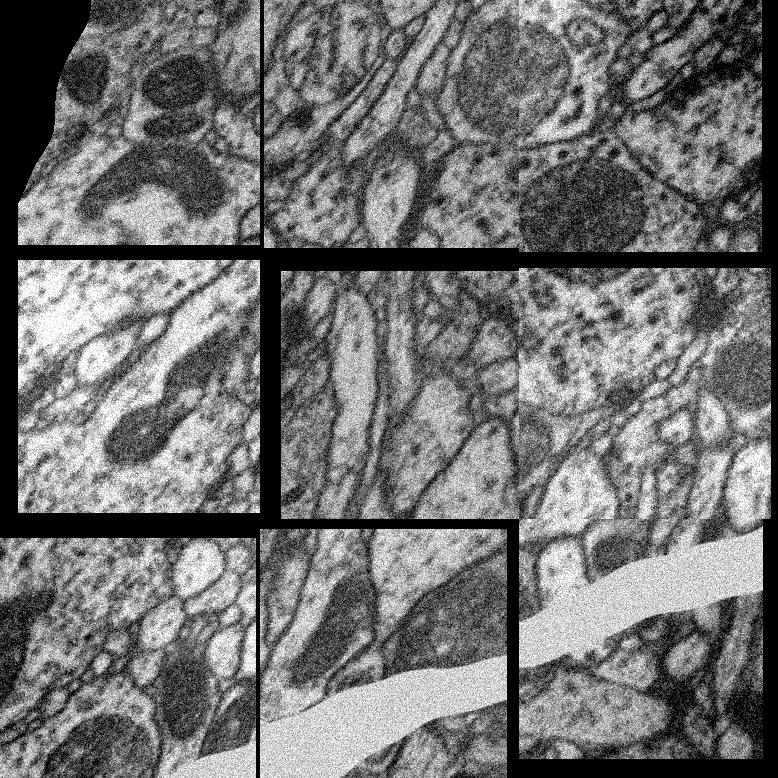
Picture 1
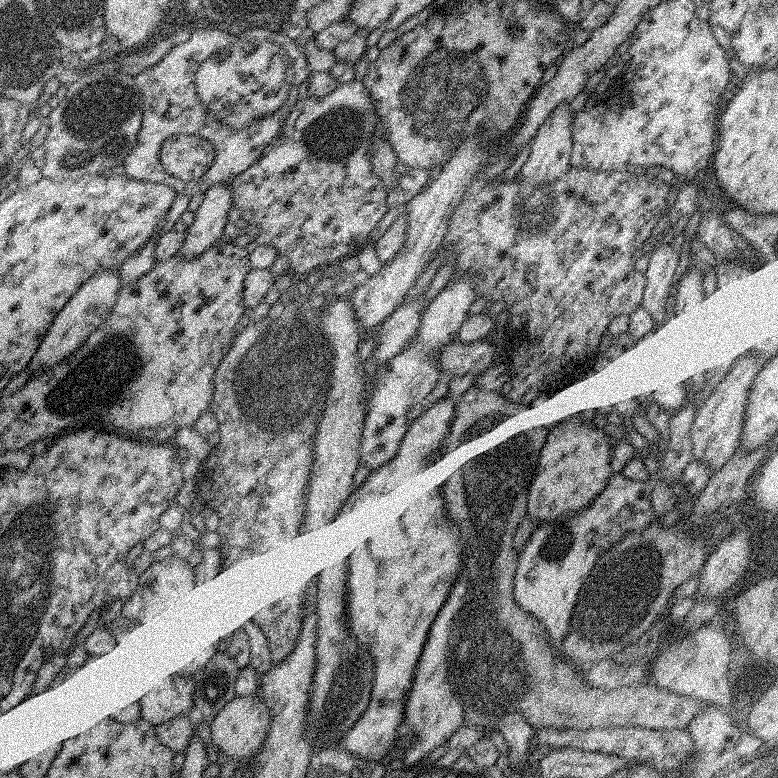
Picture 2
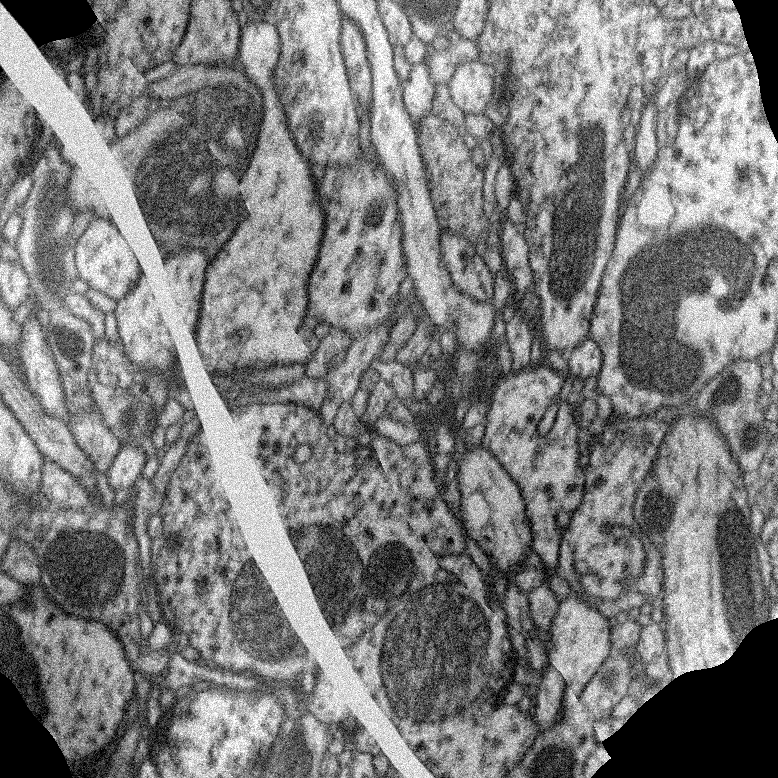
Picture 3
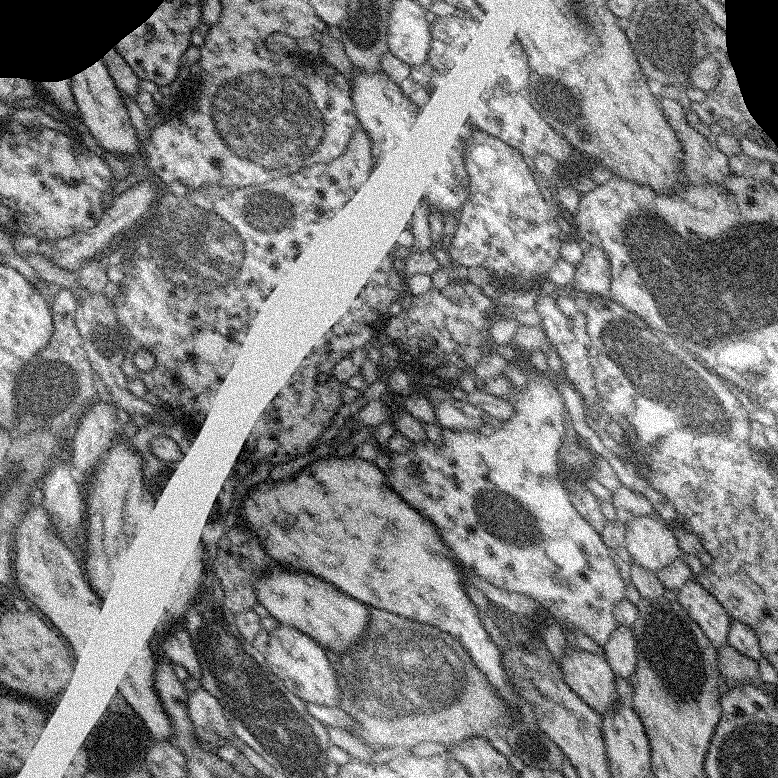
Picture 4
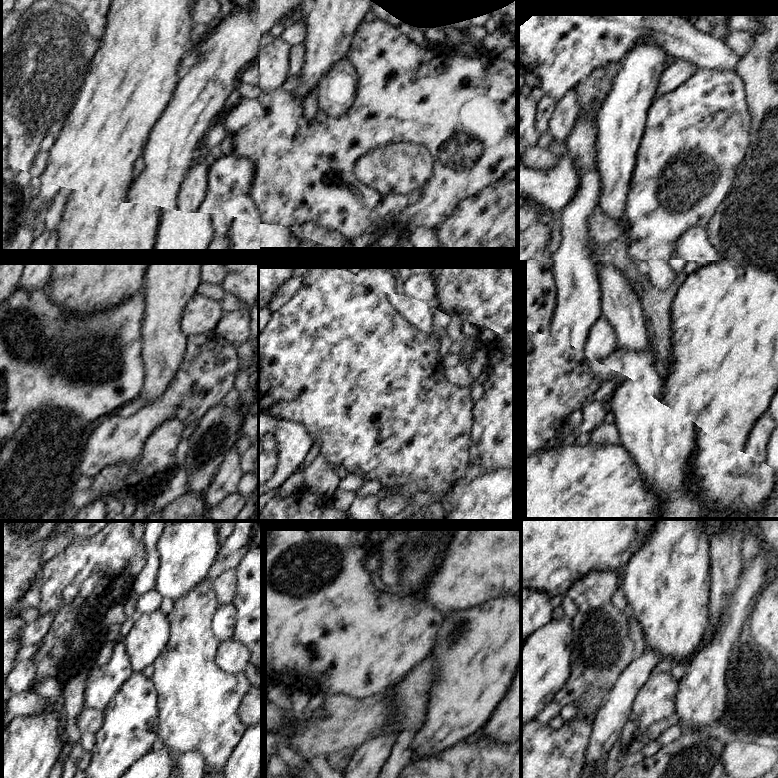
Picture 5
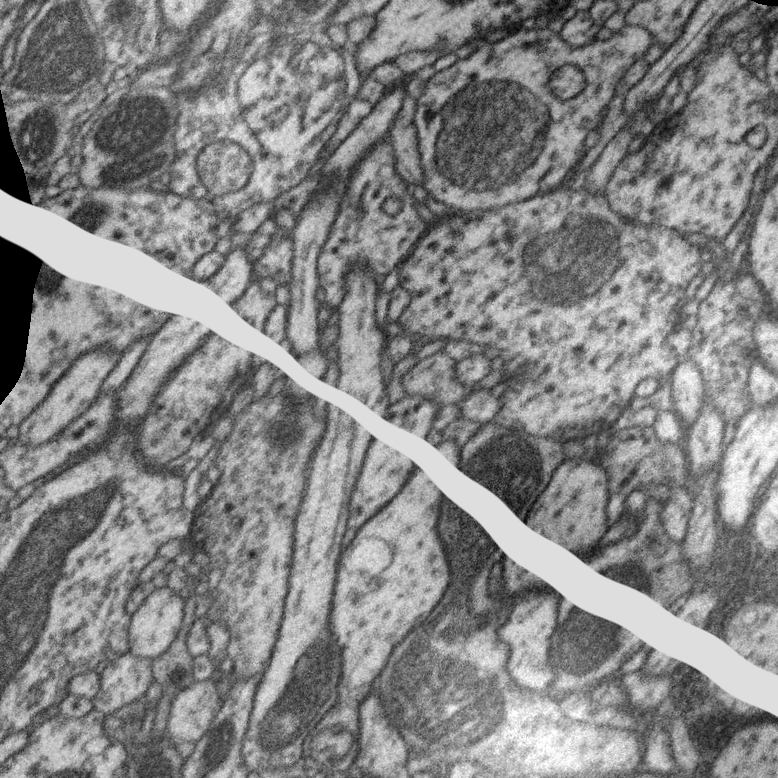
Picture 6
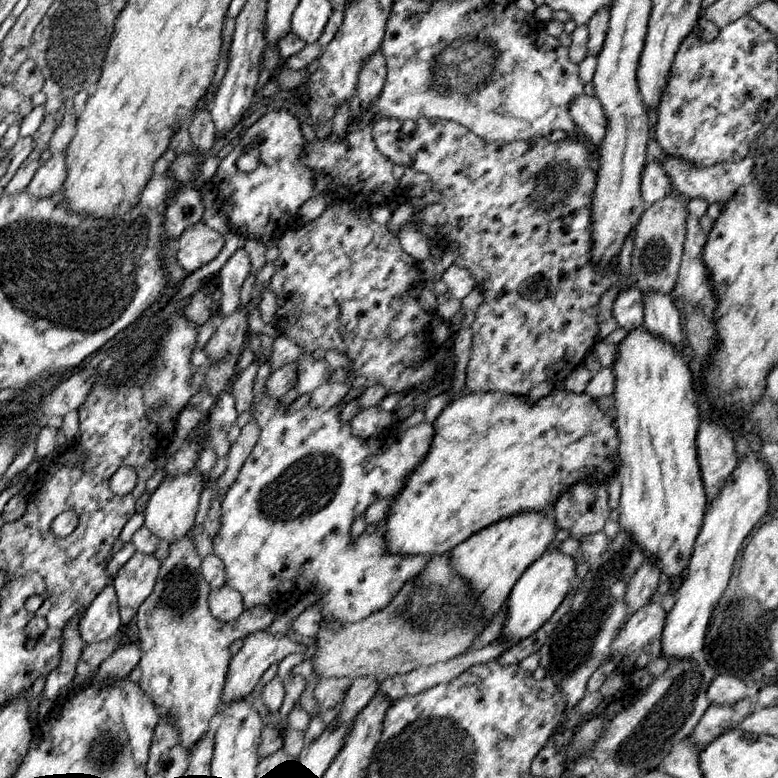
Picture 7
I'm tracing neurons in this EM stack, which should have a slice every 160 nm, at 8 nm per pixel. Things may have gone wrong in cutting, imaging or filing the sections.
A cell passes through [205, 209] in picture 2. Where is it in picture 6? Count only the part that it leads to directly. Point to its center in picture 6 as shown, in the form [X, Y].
[21, 603]

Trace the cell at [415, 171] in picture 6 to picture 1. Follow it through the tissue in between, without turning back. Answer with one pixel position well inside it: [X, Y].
[432, 77]

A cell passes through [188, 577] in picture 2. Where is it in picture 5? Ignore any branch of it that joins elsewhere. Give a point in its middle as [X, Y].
[186, 551]

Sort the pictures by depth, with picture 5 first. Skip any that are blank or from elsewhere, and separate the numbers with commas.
5, 7, 4, 3, 1, 6, 2

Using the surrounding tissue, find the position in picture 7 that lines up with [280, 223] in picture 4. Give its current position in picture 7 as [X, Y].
[460, 177]

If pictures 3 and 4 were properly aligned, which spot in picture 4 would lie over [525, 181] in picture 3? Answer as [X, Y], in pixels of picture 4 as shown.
[636, 444]

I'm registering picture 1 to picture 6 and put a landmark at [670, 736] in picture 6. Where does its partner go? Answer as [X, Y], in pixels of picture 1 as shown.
[720, 712]

